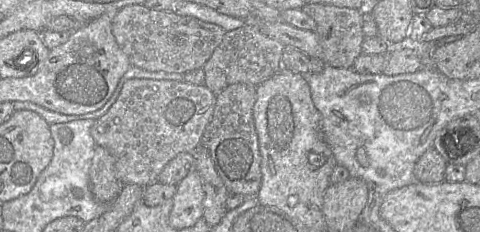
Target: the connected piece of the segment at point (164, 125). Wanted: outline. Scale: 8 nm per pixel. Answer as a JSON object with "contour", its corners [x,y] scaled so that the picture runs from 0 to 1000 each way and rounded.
{"contour":[[[277,336],[260,353],[248,418],[244,422],[240,444],[229,461],[223,487],[198,522],[196,539],[190,552],[190,578],[202,629],[217,634],[235,672],[240,690],[244,767],[256,793],[285,793],[296,806],[304,806],[317,793],[319,784],[329,780],[329,763],[338,741],[338,733],[342,728],[342,720],[371,664],[381,655],[404,659],[410,634],[419,621],[423,573],[427,565],[429,543],[440,517],[448,448],[450,448],[450,405],[444,401],[433,375],[429,375],[427,362],[404,366],[400,358],[383,349]]]}

